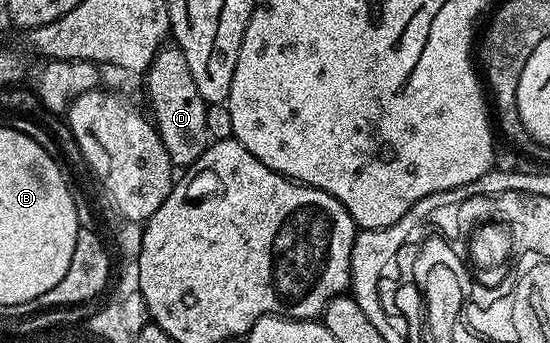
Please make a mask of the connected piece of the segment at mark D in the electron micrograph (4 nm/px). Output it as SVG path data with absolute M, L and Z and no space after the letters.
M175 45L161 47L143 79L144 87L148 90L148 103L152 106L150 118L162 137L162 145L166 145L166 153L170 153L172 166L176 169L187 169L191 163L198 161L198 157L202 157L202 153L209 145L210 107L205 103L202 93L198 93L198 85L194 85L190 65L186 65L182 49Z

